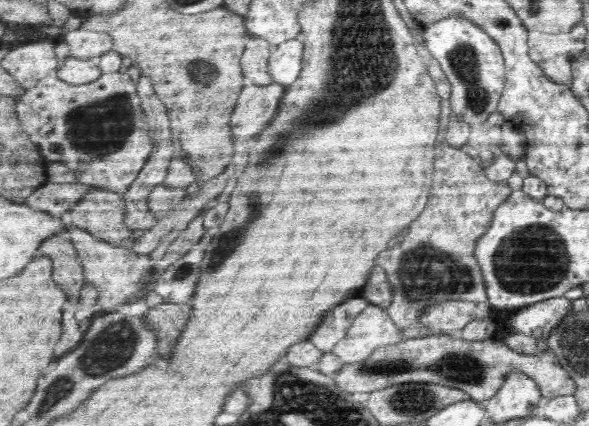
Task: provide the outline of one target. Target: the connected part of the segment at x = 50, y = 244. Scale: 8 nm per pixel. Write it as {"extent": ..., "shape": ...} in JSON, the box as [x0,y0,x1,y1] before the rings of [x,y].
{"extent":[34,234,84,298],"shape":[[[56,234],[42,241],[34,256],[46,256],[54,262],[52,278],[66,292],[68,298],[78,298],[80,288],[84,286],[83,267],[78,260],[78,254],[68,236]]]}

